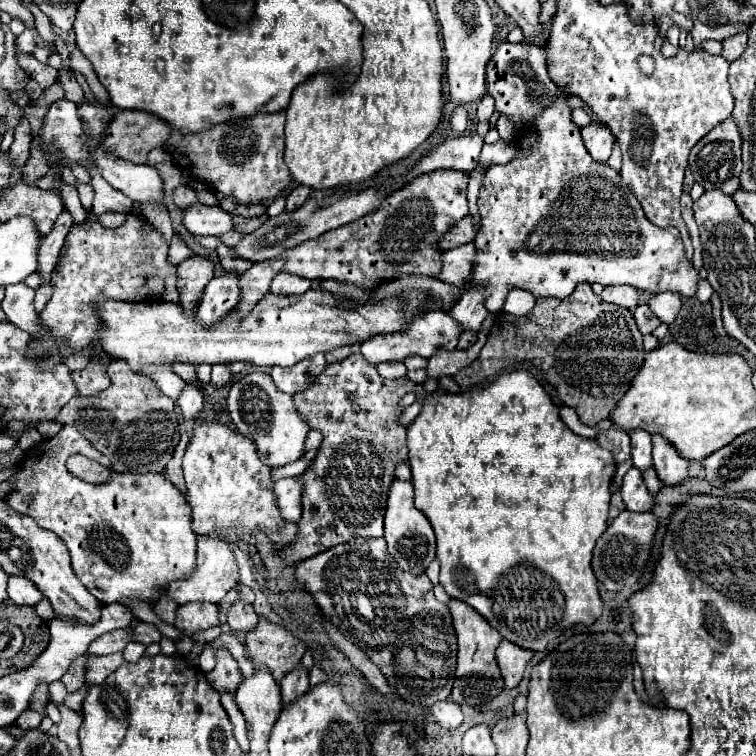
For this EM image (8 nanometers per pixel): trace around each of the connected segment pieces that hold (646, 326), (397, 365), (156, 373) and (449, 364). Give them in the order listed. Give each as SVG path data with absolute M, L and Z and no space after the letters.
M639 305L639 307L633 311L633 317L635 317L635 321L637 321L637 325L639 325L639 331L641 331L643 335L653 333L653 329L661 323L661 321L649 311L647 305Z
M401 361L377 365L377 371L379 371L379 373L381 373L385 379L399 379L399 377L405 377L405 375L407 375L405 363L401 363Z
M145 369L145 371L141 371L141 373L145 373L145 375L149 375L151 379L155 379L157 385L159 385L159 389L161 389L167 397L171 397L173 401L179 399L179 395L183 393L183 389L185 389L185 385L187 385L179 375L173 373L173 369Z
M479 331L479 339L467 351L447 351L447 349L439 347L435 351L435 355L429 359L429 365L427 365L429 377L459 373L463 367L471 365L477 359L477 355L479 355L481 347L485 345L485 341L487 341L487 333Z

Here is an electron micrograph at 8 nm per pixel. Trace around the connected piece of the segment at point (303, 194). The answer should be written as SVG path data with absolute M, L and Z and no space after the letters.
M297 185L289 195L287 195L287 211L293 211L293 209L299 209L311 195L311 189L307 185Z

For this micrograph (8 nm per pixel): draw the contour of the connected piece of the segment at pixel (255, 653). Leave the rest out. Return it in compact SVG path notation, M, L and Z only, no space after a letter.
M259 615L259 623L249 629L245 645L251 661L255 665L267 665L277 681L281 681L281 677L289 673L305 653L303 641L299 641L285 627L271 623L263 615Z

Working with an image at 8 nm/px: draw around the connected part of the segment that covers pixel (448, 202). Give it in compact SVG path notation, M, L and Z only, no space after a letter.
M439 169L419 175L407 187L391 193L377 211L359 221L331 229L317 239L283 251L275 259L253 263L253 267L241 275L241 301L235 309L247 313L249 307L269 293L271 277L281 271L305 279L335 279L365 289L375 289L383 281L387 283L403 275L437 277L443 269L443 251L437 247L437 241L469 213L467 183L469 175L463 171Z

